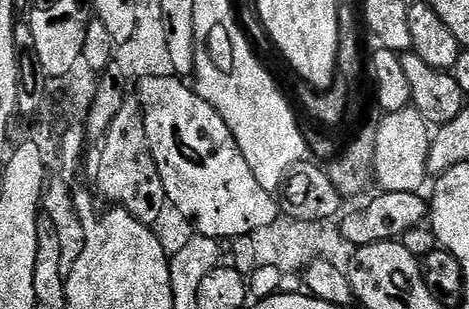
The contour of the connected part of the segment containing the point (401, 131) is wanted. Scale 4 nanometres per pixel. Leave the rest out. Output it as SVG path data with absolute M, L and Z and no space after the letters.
M406 108L382 117L375 145L373 176L376 185L387 193L418 193L430 173L428 154L431 141L431 127L419 111Z

